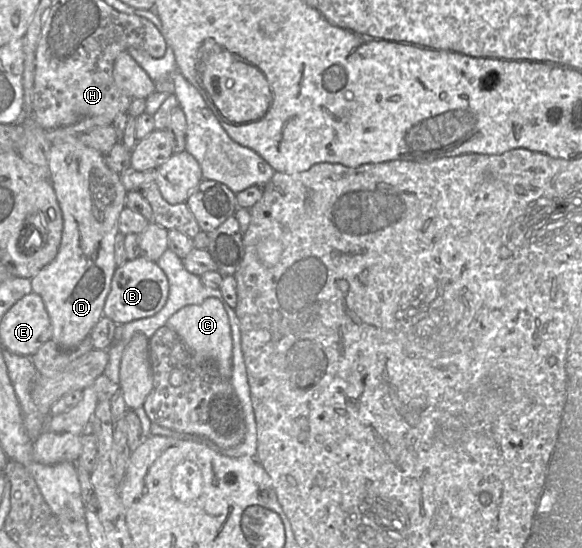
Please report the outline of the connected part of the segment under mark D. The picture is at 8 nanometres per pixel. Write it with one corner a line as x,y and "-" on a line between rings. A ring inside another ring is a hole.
81,143
53,144
49,152
50,182
54,188
63,216
62,239
55,259
31,278
32,292
43,299
50,318
52,340
63,349
78,346
103,317
103,308
117,268
114,258
118,220
125,208
127,190
120,175
106,164
97,150

